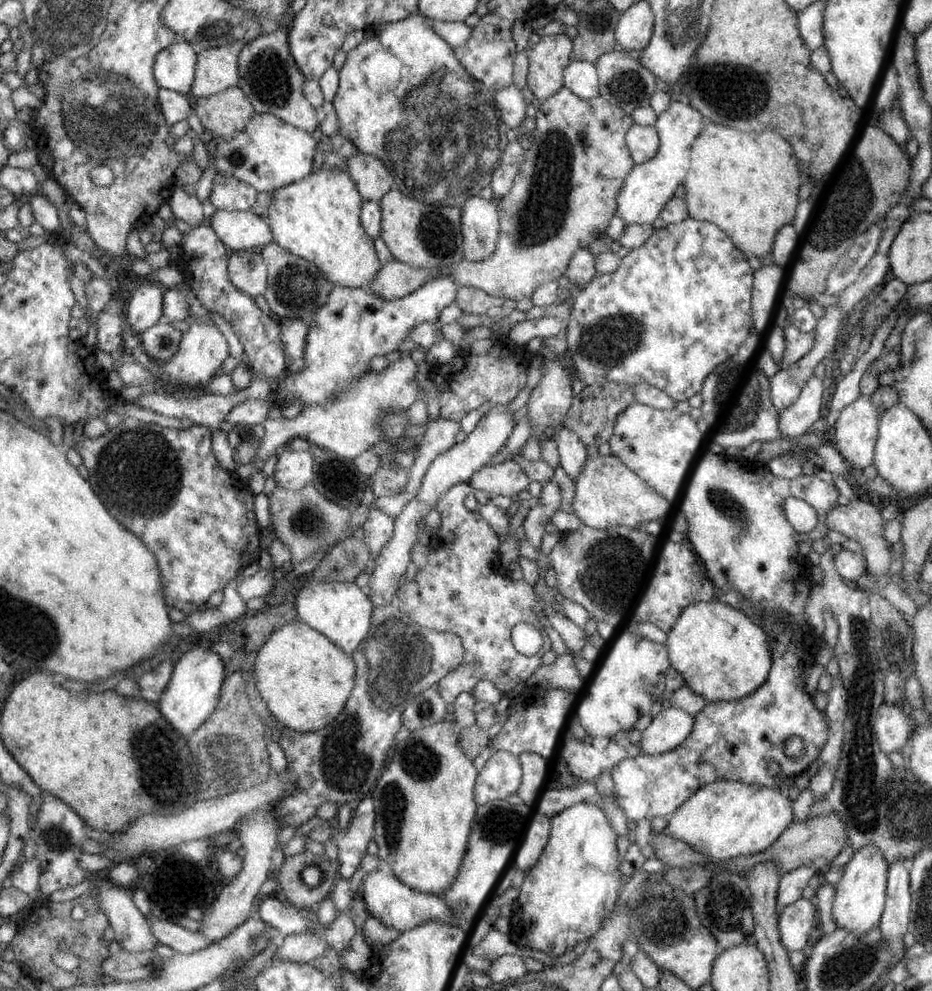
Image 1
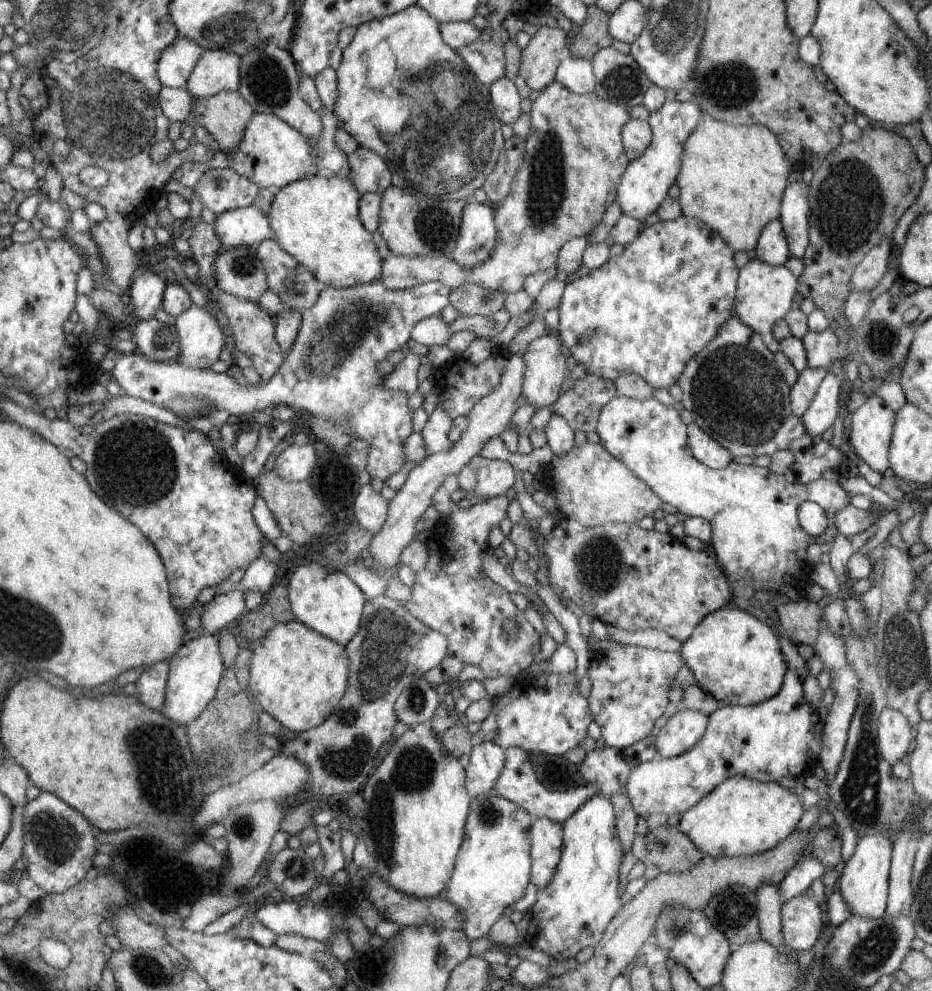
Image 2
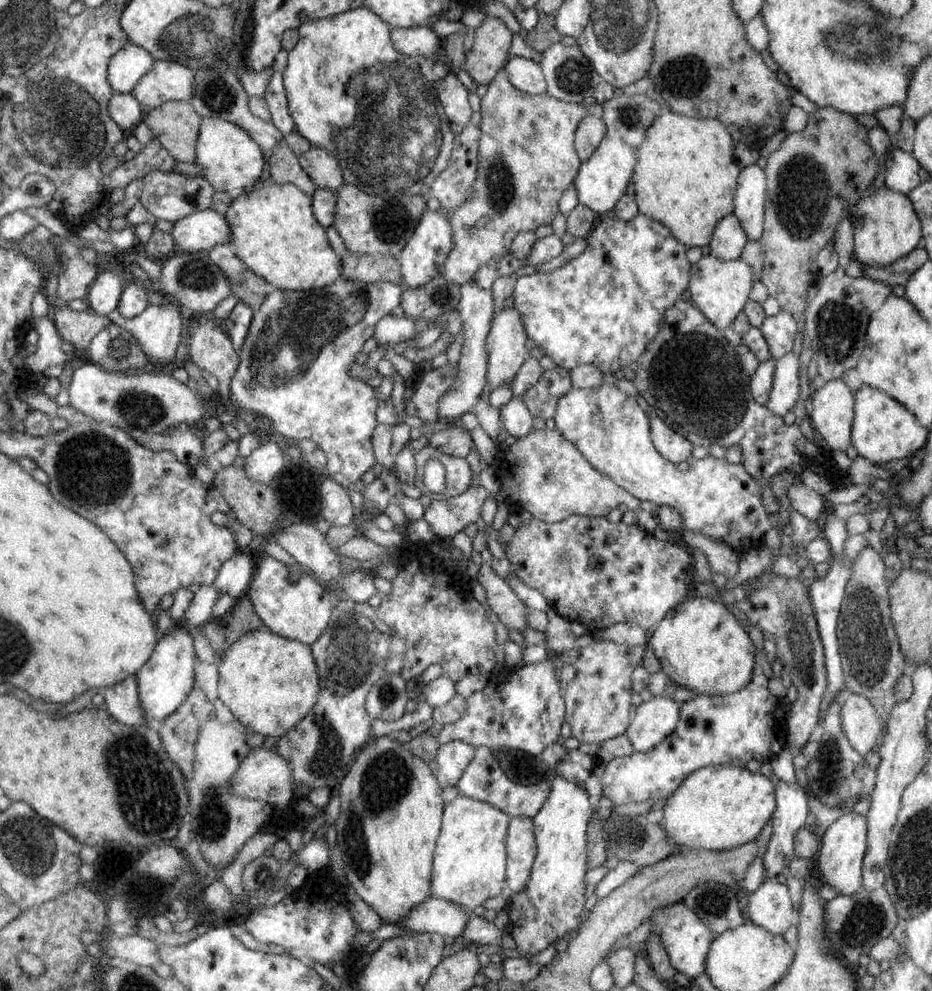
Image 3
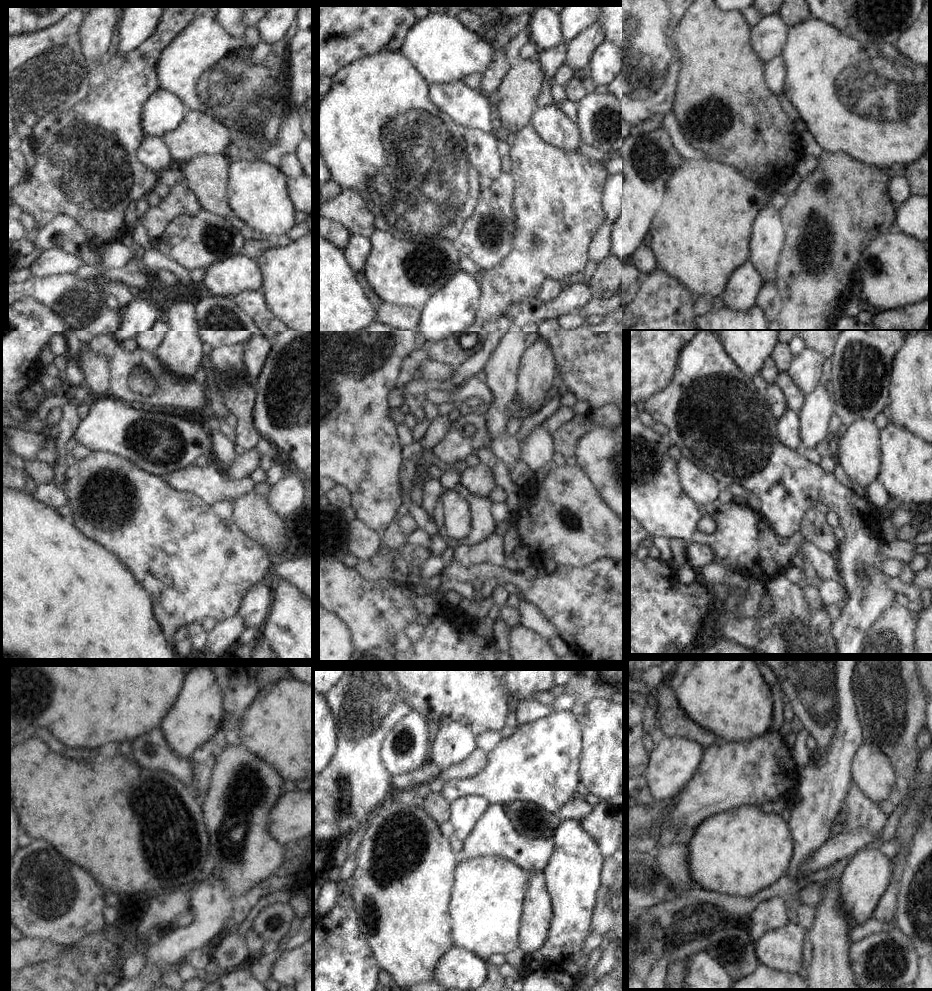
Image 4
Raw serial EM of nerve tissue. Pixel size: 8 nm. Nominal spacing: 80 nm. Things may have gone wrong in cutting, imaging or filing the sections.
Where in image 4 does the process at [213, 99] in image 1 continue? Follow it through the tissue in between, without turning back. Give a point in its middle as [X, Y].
[209, 175]

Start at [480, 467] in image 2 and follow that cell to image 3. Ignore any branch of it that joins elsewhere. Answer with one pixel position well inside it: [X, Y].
[458, 472]

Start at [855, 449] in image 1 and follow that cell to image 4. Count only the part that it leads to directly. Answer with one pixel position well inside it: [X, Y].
[859, 453]

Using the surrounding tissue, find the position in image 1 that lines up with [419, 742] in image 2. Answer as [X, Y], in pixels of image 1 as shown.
[430, 747]

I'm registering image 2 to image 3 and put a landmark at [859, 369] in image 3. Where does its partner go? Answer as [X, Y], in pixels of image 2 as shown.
[902, 384]

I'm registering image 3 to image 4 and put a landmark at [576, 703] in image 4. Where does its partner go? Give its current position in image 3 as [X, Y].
[560, 648]

